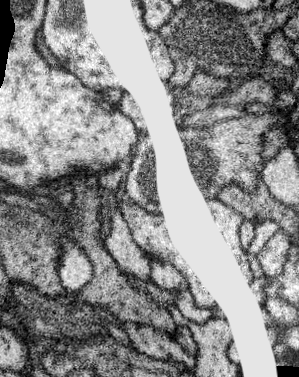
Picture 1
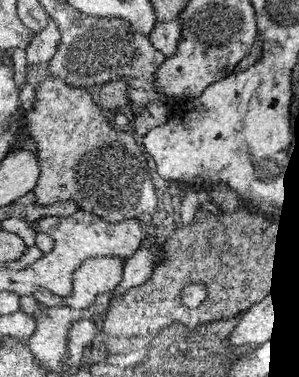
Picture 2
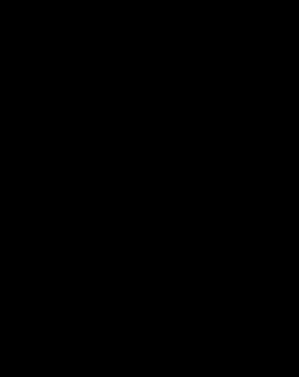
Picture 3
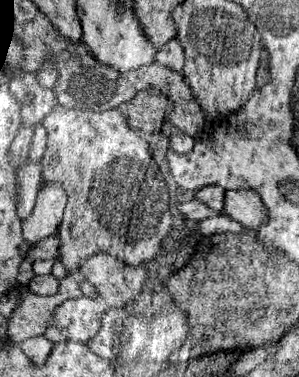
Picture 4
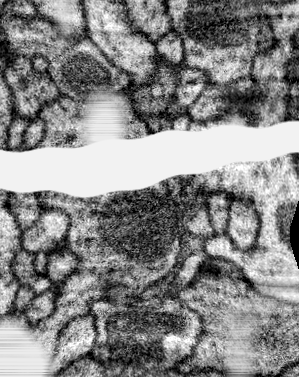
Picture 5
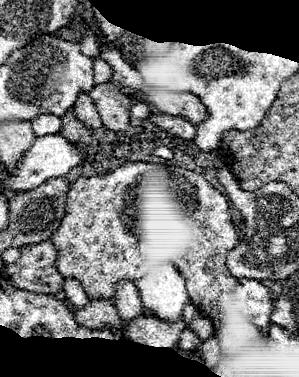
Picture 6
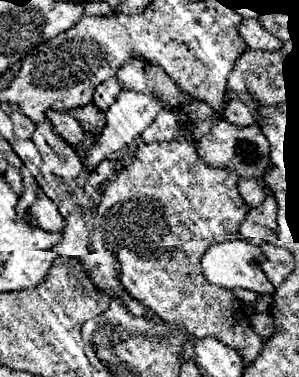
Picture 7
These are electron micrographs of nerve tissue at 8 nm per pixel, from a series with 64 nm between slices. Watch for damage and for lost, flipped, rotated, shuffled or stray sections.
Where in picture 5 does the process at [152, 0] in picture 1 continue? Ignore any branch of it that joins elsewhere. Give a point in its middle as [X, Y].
[169, 49]

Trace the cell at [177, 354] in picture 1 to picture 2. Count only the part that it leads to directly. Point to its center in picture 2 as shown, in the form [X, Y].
[117, 345]

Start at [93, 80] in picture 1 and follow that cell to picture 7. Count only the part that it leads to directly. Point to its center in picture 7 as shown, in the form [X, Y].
[198, 43]

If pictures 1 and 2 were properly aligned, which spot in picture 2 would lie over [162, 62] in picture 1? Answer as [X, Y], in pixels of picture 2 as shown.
[155, 83]

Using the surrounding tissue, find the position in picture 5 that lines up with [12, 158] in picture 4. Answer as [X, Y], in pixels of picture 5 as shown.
[10, 138]

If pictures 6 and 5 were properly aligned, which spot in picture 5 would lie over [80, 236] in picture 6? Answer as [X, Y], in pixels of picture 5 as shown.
[79, 121]

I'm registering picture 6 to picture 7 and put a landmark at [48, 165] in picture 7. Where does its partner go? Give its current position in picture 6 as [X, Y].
[128, 103]

